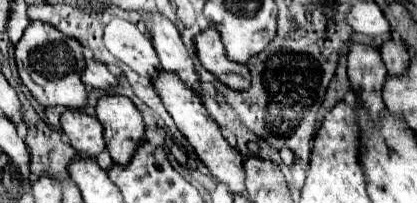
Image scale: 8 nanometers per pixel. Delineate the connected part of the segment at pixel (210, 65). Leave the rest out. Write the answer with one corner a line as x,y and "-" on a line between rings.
217,29
201,31
195,39
195,47
201,65
209,73
213,73
223,85
233,91
247,91
247,87
251,87
251,73
247,71
247,65
233,63
225,57
225,49

